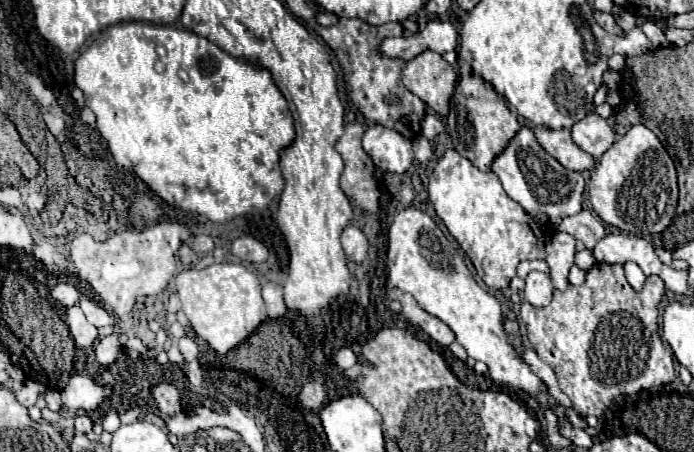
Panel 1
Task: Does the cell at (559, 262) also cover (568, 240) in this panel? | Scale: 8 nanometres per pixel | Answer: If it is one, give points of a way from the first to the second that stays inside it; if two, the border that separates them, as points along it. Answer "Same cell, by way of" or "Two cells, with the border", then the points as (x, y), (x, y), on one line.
Same cell, by way of (570, 246)

